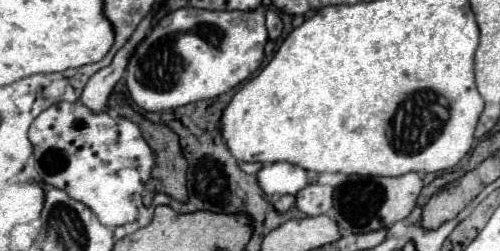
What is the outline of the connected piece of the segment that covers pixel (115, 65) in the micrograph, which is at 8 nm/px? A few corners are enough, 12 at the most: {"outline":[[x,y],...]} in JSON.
{"outline":[[151,16],[107,68],[95,72],[79,98],[93,112],[107,110],[113,86],[125,74],[133,48],[145,38]]}

